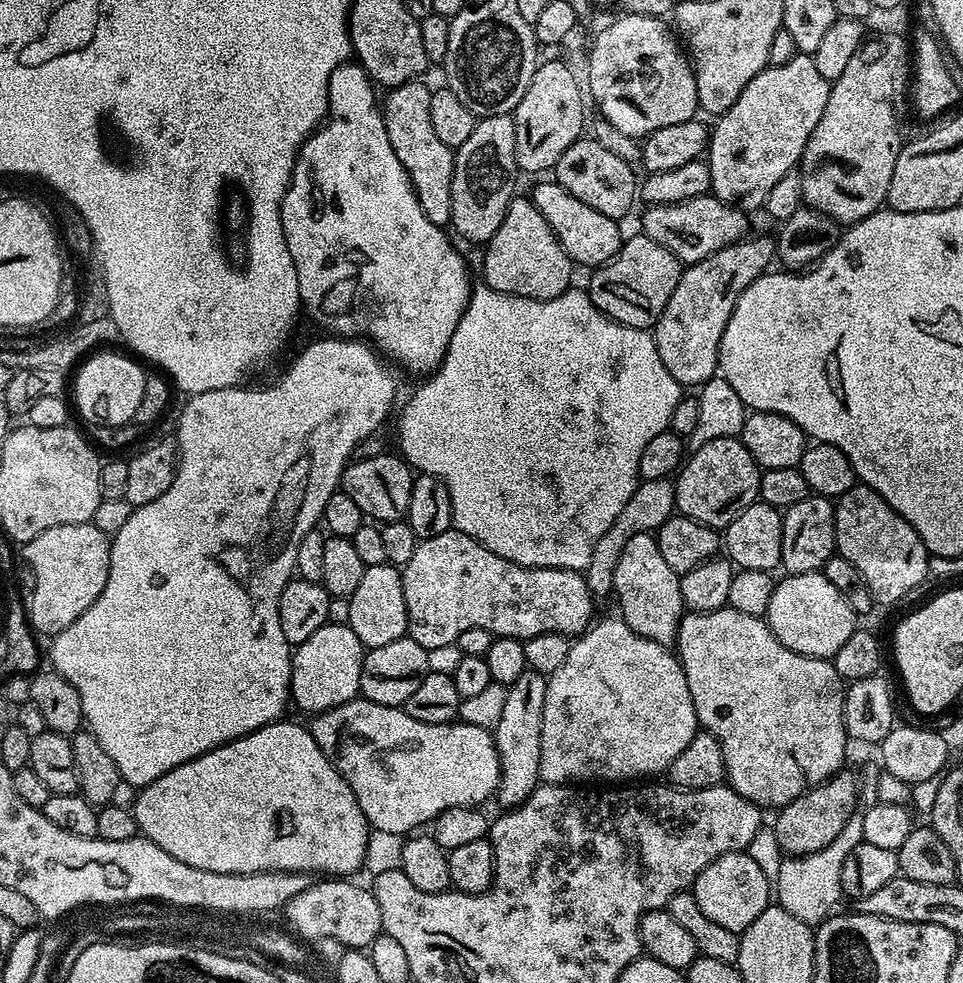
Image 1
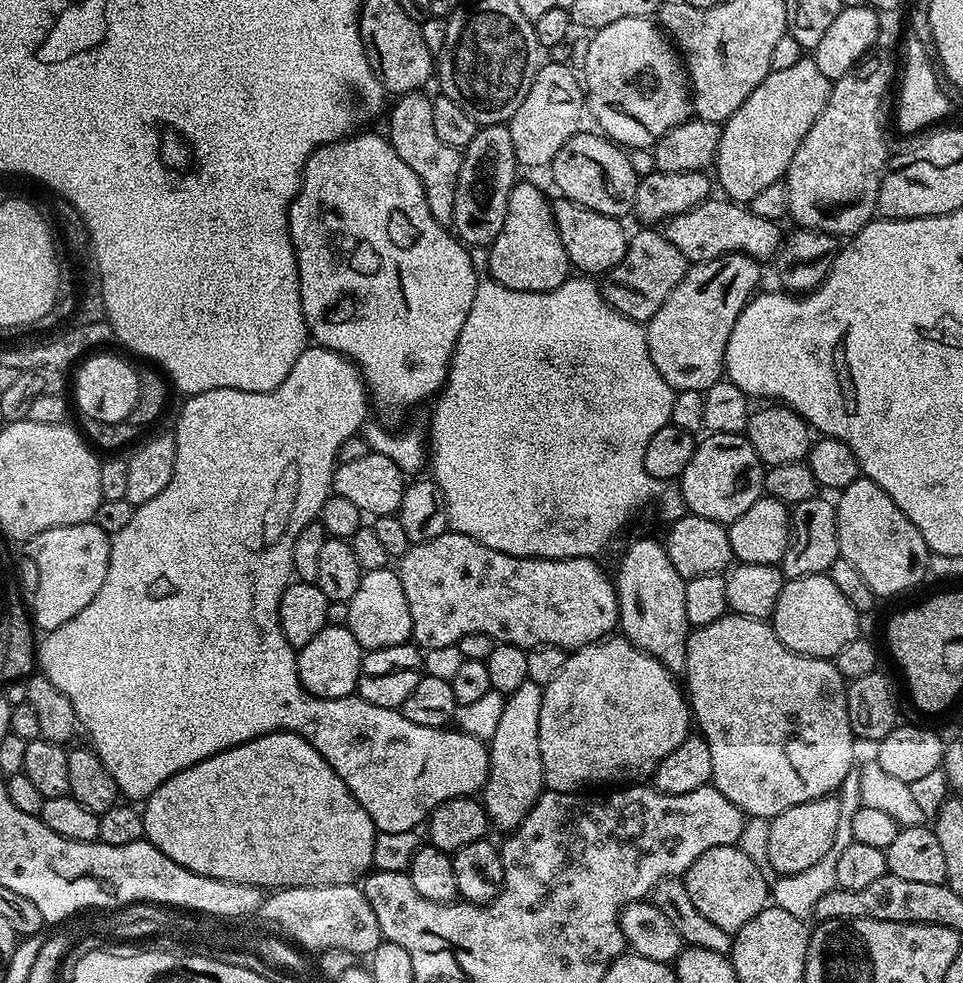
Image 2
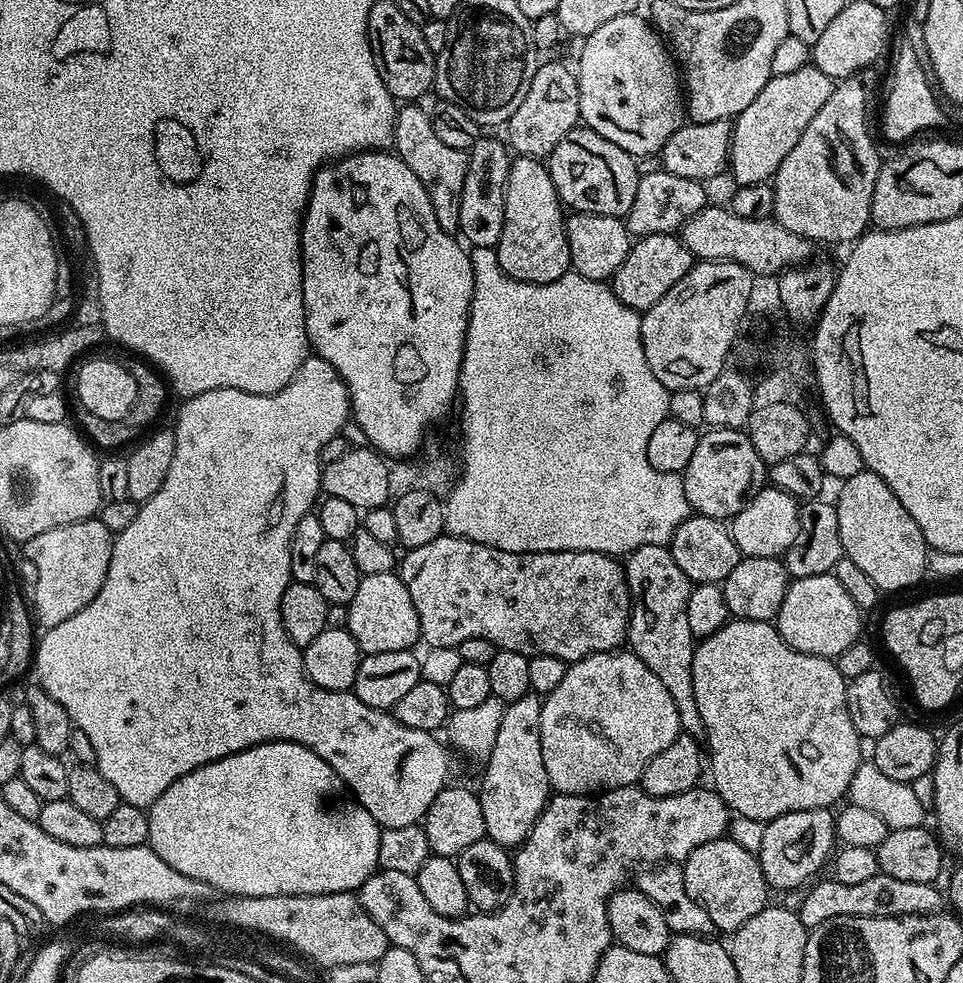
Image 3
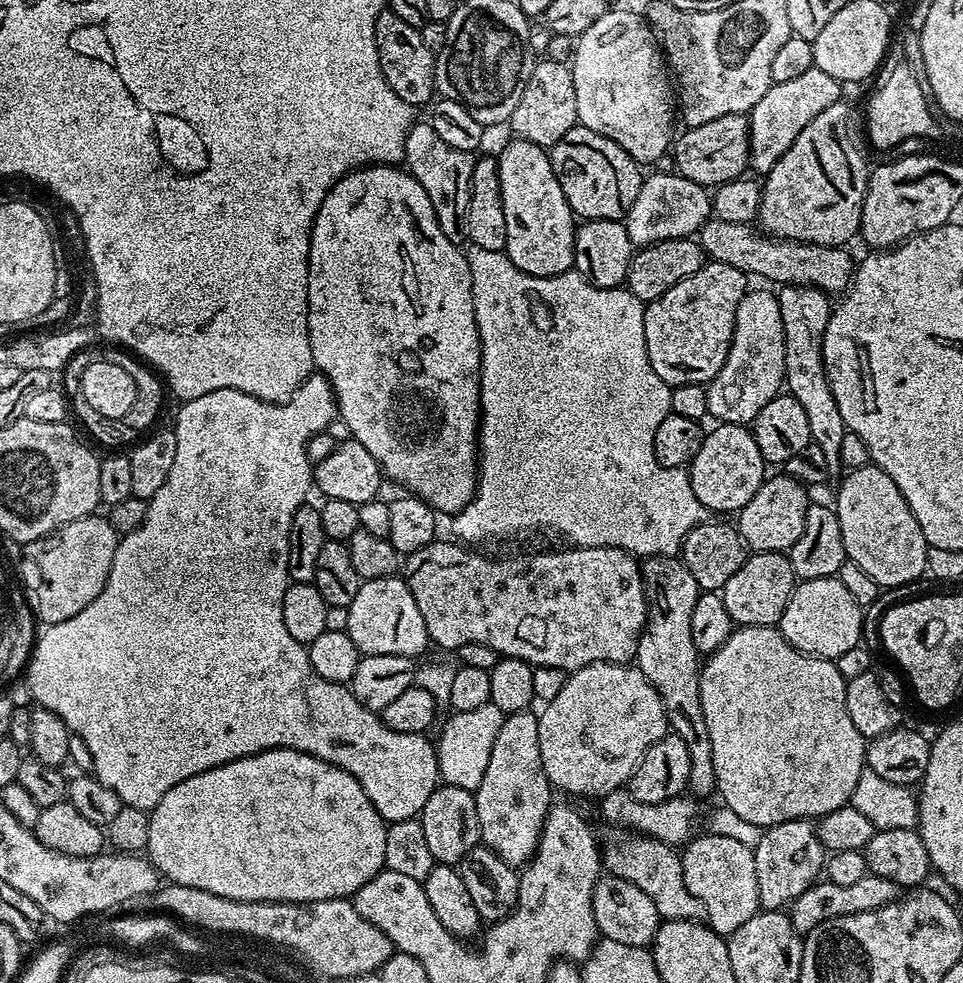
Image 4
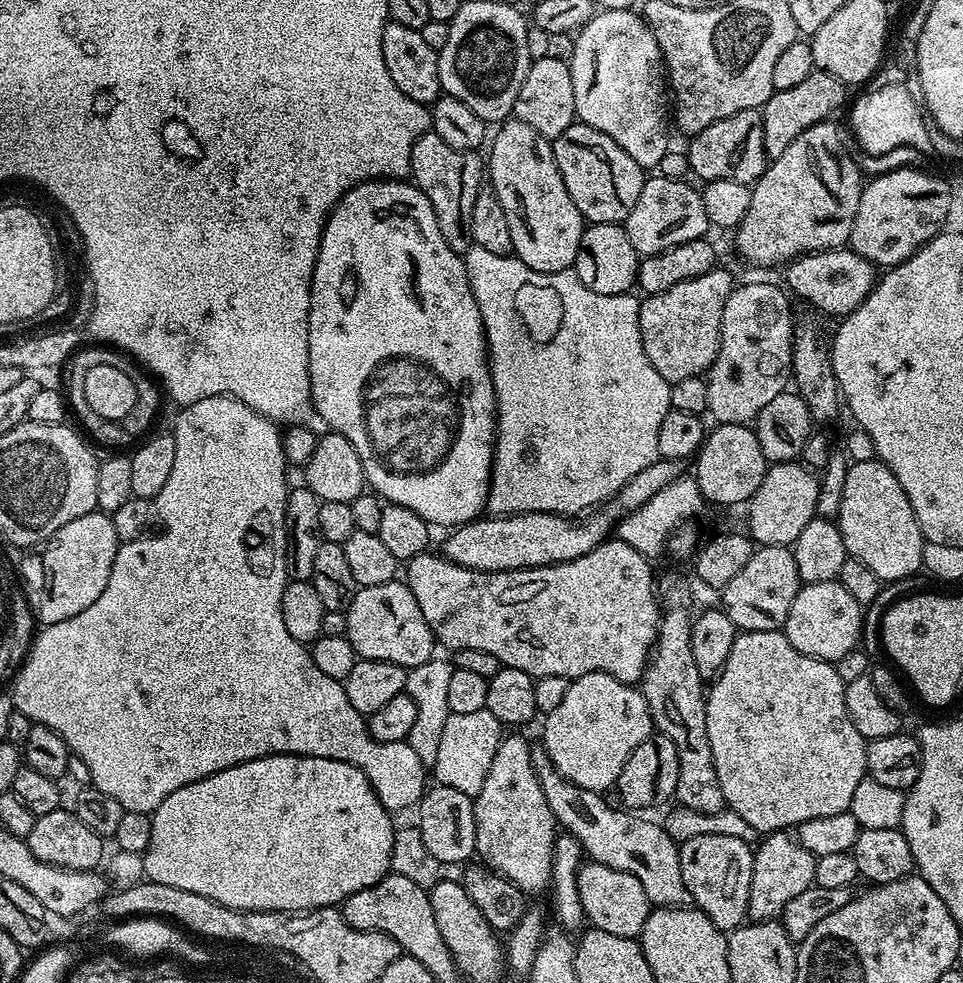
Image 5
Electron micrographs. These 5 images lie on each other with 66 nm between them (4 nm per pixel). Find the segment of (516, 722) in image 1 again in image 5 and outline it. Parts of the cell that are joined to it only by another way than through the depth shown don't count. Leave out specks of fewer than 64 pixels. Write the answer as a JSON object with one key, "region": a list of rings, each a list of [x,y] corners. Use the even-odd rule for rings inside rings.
{"region":[[[520,734],[508,735],[501,739],[490,774],[486,774],[486,782],[474,798],[475,855],[488,868],[502,874],[502,878],[514,882],[524,893],[532,894],[549,887],[558,825],[532,764],[533,749],[528,748],[522,737],[516,736]]]}

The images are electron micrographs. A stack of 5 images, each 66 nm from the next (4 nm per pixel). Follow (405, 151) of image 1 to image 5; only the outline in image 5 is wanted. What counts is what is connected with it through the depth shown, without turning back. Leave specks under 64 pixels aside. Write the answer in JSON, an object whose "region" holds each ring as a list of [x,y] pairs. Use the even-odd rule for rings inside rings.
{"region":[[[429,130],[422,134],[422,138],[418,138],[418,142],[414,142],[410,176],[422,194],[430,198],[430,206],[434,206],[434,218],[438,218],[438,230],[442,230],[446,246],[455,252],[467,253],[467,248],[473,247],[470,210],[474,207],[474,198],[478,198],[486,176],[486,164],[481,153],[454,150],[454,146],[446,146],[446,142],[442,142],[436,132]]]}

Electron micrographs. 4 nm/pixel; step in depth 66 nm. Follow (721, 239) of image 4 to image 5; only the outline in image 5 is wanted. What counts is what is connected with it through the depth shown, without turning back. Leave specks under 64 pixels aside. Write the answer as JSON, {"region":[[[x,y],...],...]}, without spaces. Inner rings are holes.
{"region":[[[848,246],[826,248],[823,252],[807,252],[804,256],[788,261],[783,272],[783,283],[793,297],[801,296],[818,311],[835,318],[849,316],[868,297],[878,279],[877,265],[871,264]]]}

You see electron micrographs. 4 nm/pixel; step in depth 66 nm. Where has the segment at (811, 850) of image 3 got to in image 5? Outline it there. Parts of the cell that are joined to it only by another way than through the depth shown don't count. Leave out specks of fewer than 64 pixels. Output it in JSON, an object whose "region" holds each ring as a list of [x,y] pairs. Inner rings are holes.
{"region":[[[787,831],[765,835],[763,840],[752,853],[750,902],[747,915],[747,919],[752,922],[777,919],[790,898],[795,898],[797,894],[802,894],[802,890],[813,887],[812,879],[816,865],[816,857],[812,852],[803,848],[800,841],[789,835]]]}

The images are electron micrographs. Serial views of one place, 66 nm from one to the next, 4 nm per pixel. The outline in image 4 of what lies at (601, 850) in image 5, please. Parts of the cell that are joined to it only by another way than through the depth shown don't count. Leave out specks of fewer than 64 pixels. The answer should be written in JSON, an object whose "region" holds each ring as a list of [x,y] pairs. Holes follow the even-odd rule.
{"region":[[[635,830],[625,831],[624,836],[612,836],[602,844],[602,864],[611,875],[622,878],[626,882],[634,882],[642,894],[647,894],[654,902],[658,914],[664,920],[705,919],[706,913],[702,902],[686,890],[686,878],[682,878],[682,862],[680,852],[671,844],[663,844],[653,840],[651,836],[641,836]]]}

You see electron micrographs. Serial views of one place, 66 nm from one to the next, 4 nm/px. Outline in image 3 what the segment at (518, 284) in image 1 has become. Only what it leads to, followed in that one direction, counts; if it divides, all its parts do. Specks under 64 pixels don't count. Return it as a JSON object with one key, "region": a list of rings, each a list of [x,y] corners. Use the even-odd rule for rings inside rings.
{"region":[[[516,156],[508,175],[506,210],[502,238],[496,244],[496,257],[510,278],[531,284],[545,284],[562,278],[572,267],[566,238],[565,209],[554,190],[547,167],[537,157]]]}

